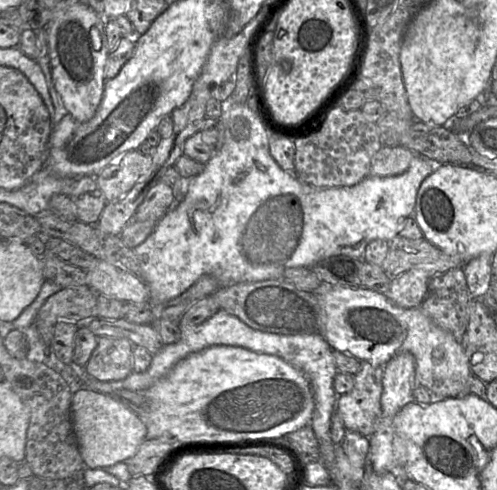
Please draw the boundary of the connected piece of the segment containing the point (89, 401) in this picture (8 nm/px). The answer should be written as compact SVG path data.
M80 389L72 396L72 421L85 468L102 469L127 462L137 453L147 435L147 427L128 406L111 395Z

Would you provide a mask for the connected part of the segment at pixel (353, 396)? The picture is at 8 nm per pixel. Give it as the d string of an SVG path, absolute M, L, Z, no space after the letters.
M361 362L361 368L354 375L353 389L346 394L338 396L336 411L341 416L346 430L358 432L366 437L370 437L375 431L381 417L383 369L384 367L377 367L368 362Z

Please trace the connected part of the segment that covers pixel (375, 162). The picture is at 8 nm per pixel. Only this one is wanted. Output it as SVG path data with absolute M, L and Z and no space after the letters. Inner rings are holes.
M382 146L371 160L369 176L391 177L400 175L407 171L415 155L416 153L413 151L401 146Z

